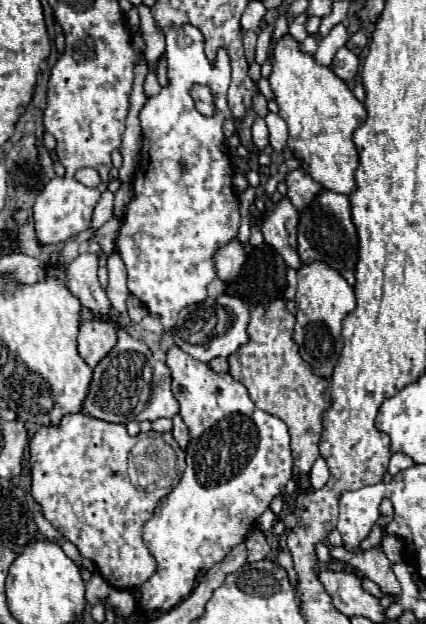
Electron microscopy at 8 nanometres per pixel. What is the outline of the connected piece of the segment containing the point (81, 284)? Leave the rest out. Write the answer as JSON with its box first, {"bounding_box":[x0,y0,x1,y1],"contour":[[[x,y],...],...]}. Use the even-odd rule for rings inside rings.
{"bounding_box":[65,254,113,320],"contour":[[[79,254],[71,266],[65,270],[65,284],[71,290],[73,296],[79,298],[79,302],[93,312],[99,314],[101,320],[113,314],[113,306],[101,288],[97,280],[97,266],[99,266],[99,256],[97,254]]]}

